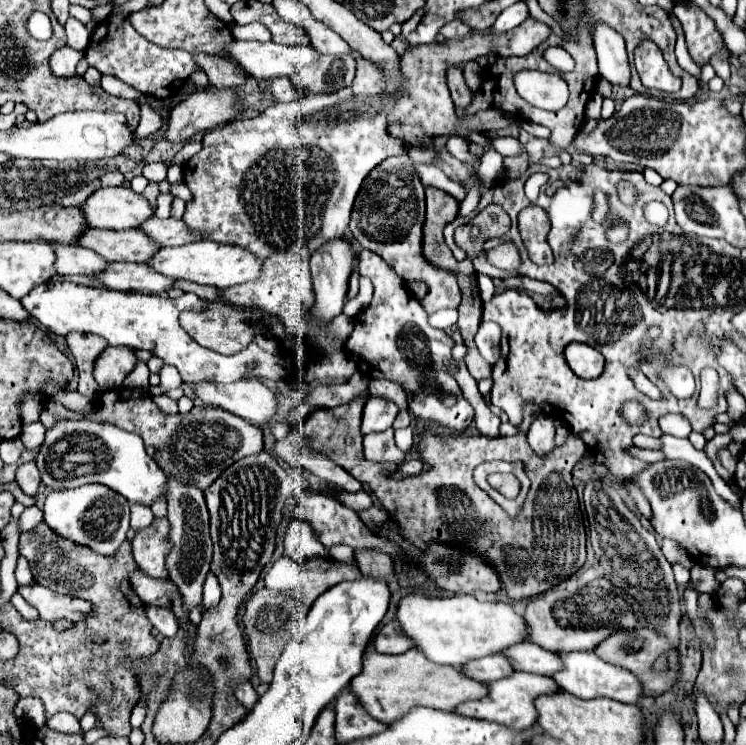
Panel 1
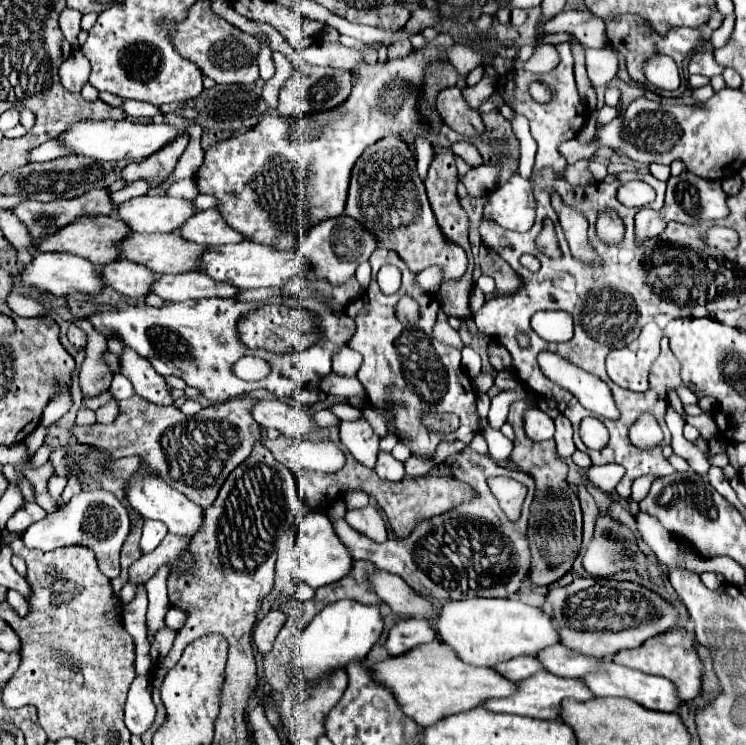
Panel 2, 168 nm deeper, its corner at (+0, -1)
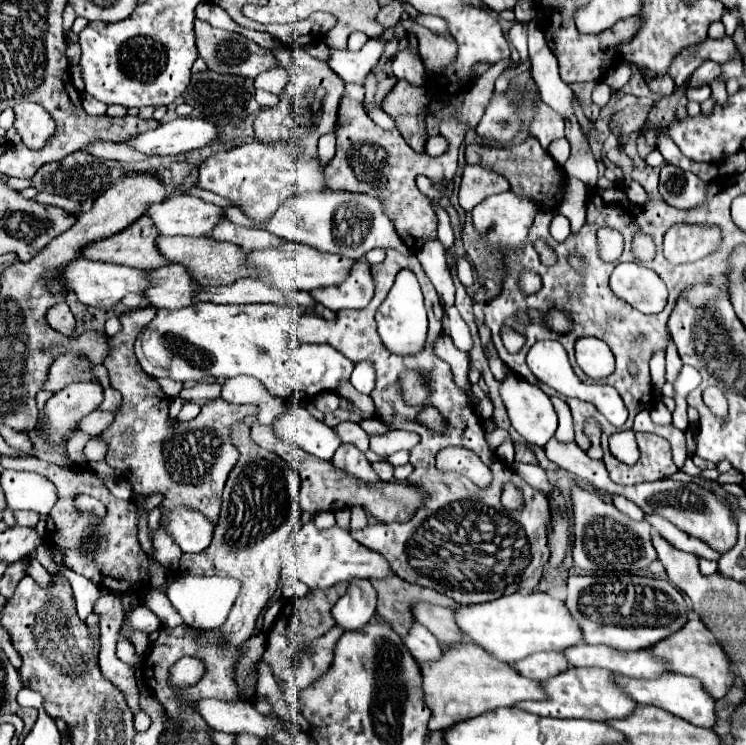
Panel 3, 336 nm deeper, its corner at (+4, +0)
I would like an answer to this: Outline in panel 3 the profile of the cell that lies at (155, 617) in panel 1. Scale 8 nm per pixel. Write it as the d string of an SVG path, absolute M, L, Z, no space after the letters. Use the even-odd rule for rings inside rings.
M180 575L180 577L174 577L166 587L166 595L172 601L172 605L178 609L178 613L182 615L184 623L202 631L220 629L224 625L238 593L240 593L240 583L236 583L232 577Z

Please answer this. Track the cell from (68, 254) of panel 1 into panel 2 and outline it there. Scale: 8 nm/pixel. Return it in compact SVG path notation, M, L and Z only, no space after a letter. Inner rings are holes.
M112 260L104 266L100 266L100 276L104 278L104 284L114 288L120 294L126 296L142 296L150 292L150 284L154 282L154 272L148 268L128 262L128 260Z

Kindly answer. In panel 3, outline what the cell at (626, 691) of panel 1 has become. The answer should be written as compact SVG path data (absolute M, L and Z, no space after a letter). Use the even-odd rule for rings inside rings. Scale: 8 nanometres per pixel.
M666 673L660 679L630 679L630 677L616 677L616 683L622 685L626 689L626 693L642 705L654 705L660 709L666 709L686 721L690 721L692 725L698 727L708 727L714 729L716 725L716 713L714 713L714 705L716 699L706 693L704 685L700 685L700 681L696 677L686 677L686 675L678 675L678 673Z

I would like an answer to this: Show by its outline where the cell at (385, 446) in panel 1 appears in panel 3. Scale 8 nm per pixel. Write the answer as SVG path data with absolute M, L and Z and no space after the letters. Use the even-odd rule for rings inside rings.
M378 461L378 463L372 463L372 469L378 473L378 477L382 481L392 481L392 473L394 473L394 467L388 463L388 461Z

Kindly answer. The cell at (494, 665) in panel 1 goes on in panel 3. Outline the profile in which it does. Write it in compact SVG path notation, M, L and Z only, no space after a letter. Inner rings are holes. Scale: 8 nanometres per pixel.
M534 653L528 655L524 661L514 663L514 669L530 679L536 681L548 681L548 677L554 677L556 673L566 671L570 665L564 661L564 653Z

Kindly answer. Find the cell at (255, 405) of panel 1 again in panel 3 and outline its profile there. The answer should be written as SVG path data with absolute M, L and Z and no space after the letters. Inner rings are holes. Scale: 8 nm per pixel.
M294 407L290 409L290 413L284 413L280 419L276 419L274 431L276 437L284 439L286 443L298 445L304 451L326 461L342 445L340 437L332 427L318 421L302 407Z

